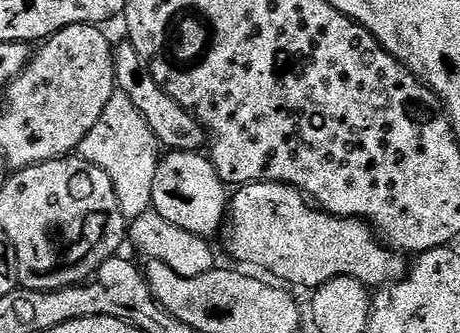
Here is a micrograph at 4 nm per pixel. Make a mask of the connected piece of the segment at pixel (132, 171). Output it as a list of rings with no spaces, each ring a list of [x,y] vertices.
[[[116,90],[109,98],[100,120],[97,120],[89,135],[82,140],[77,154],[106,172],[113,182],[122,215],[129,222],[152,209],[153,183],[156,168],[159,166],[161,147],[145,118],[133,107],[133,102],[124,93]]]

